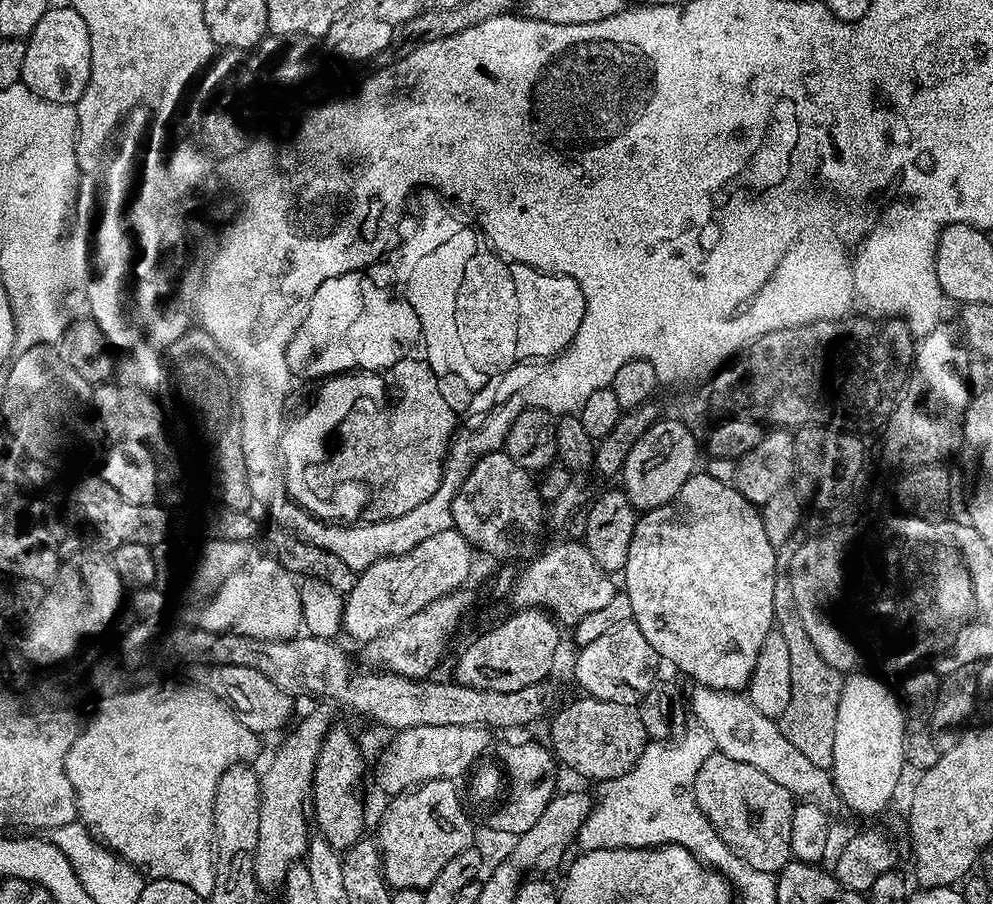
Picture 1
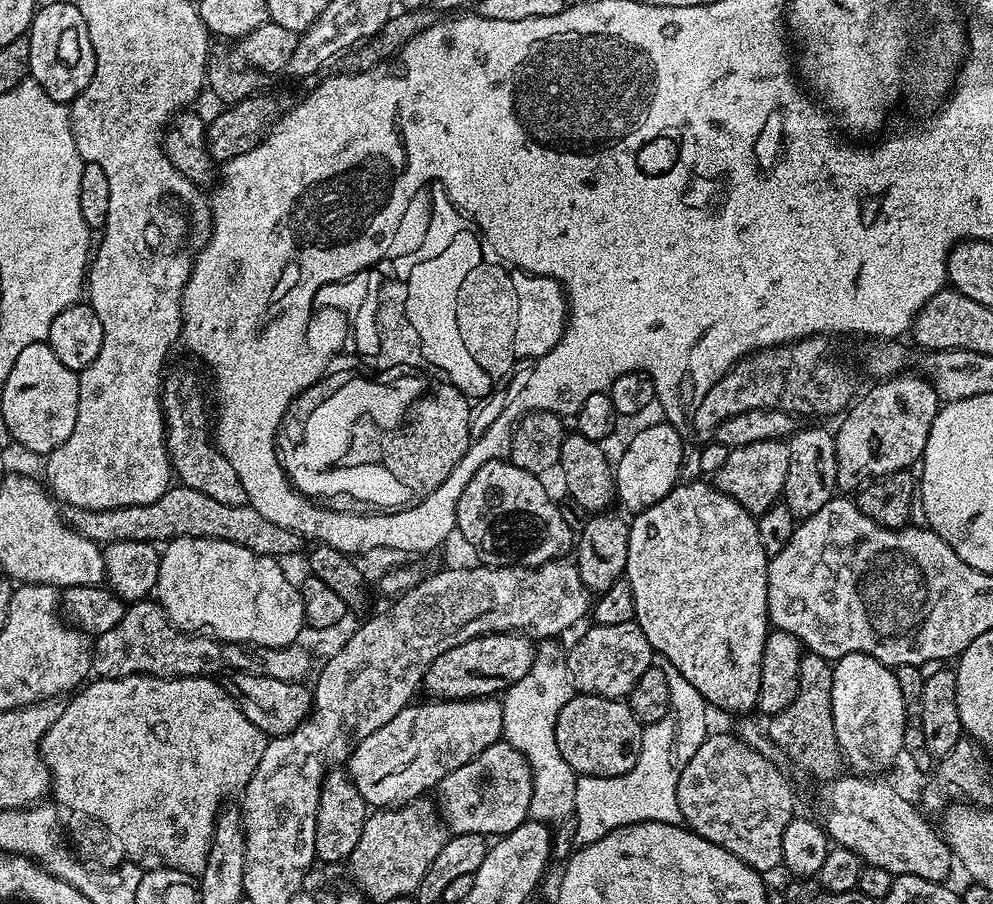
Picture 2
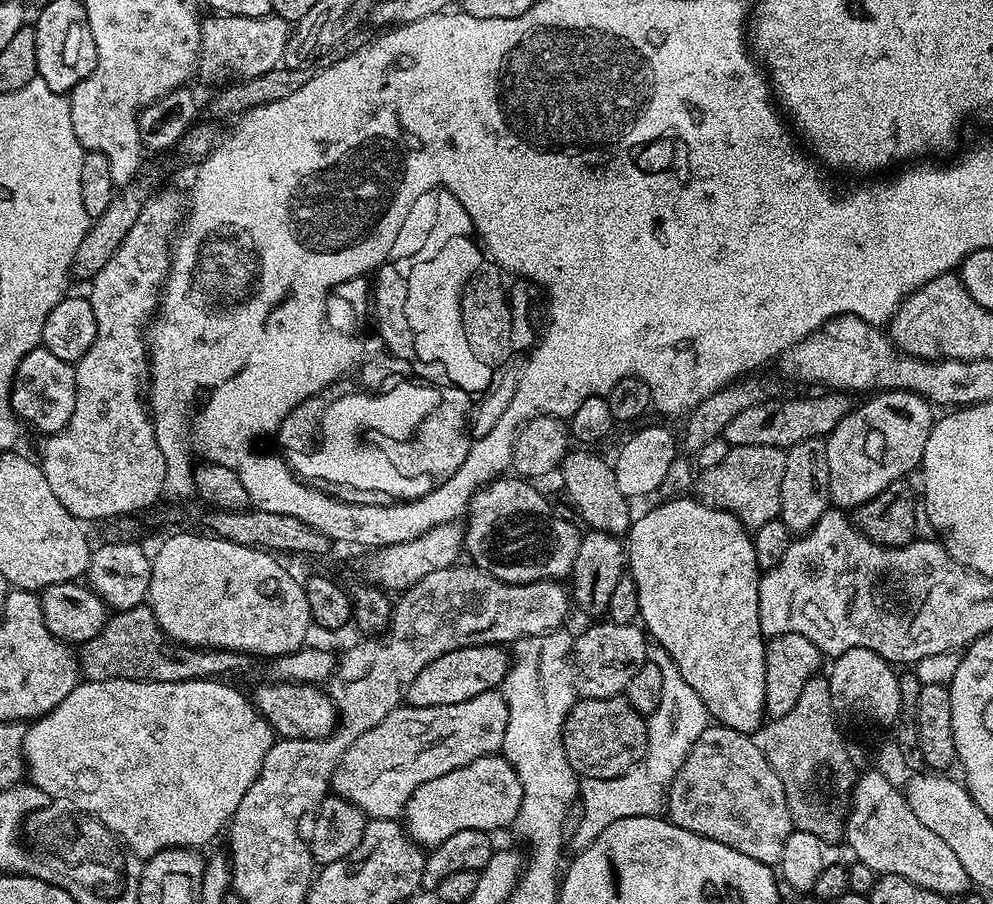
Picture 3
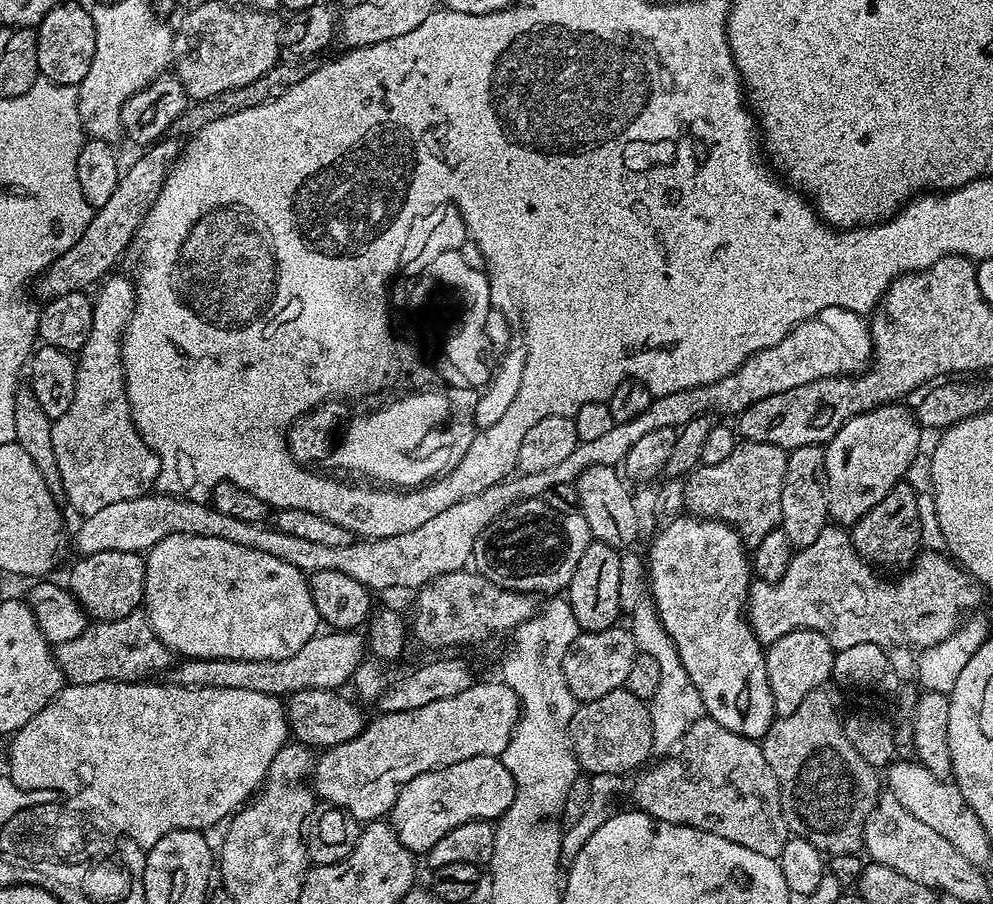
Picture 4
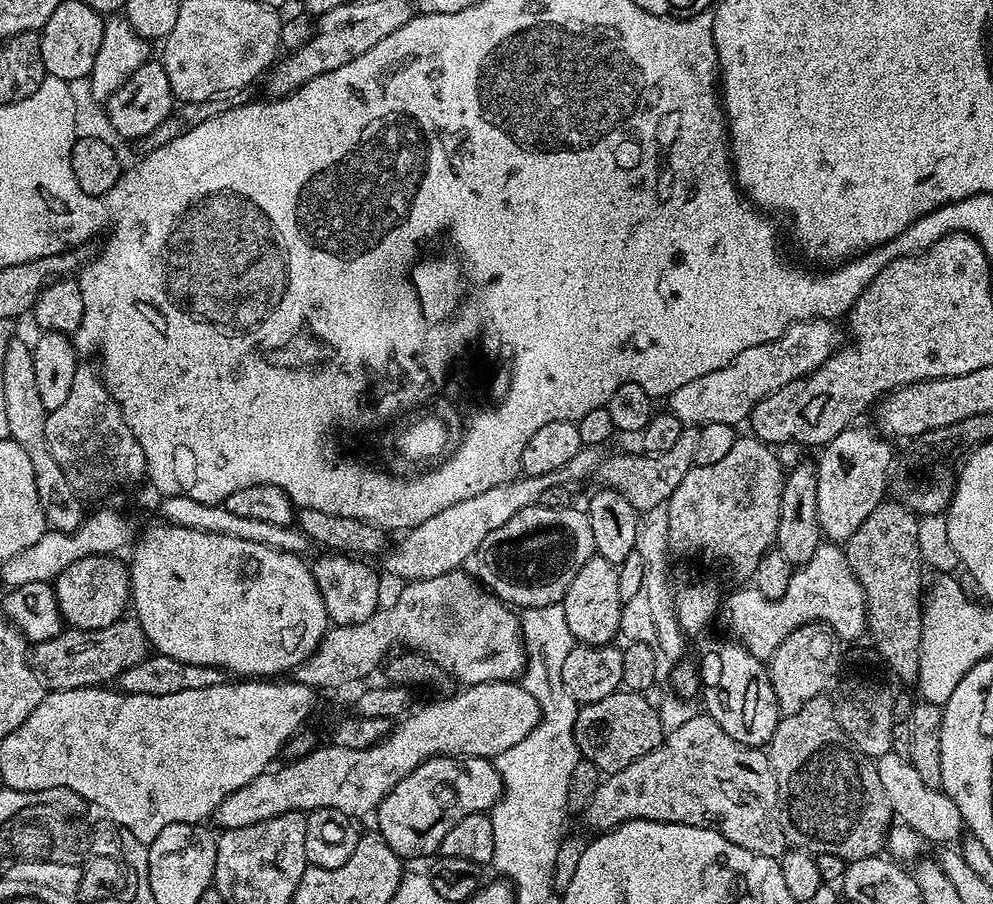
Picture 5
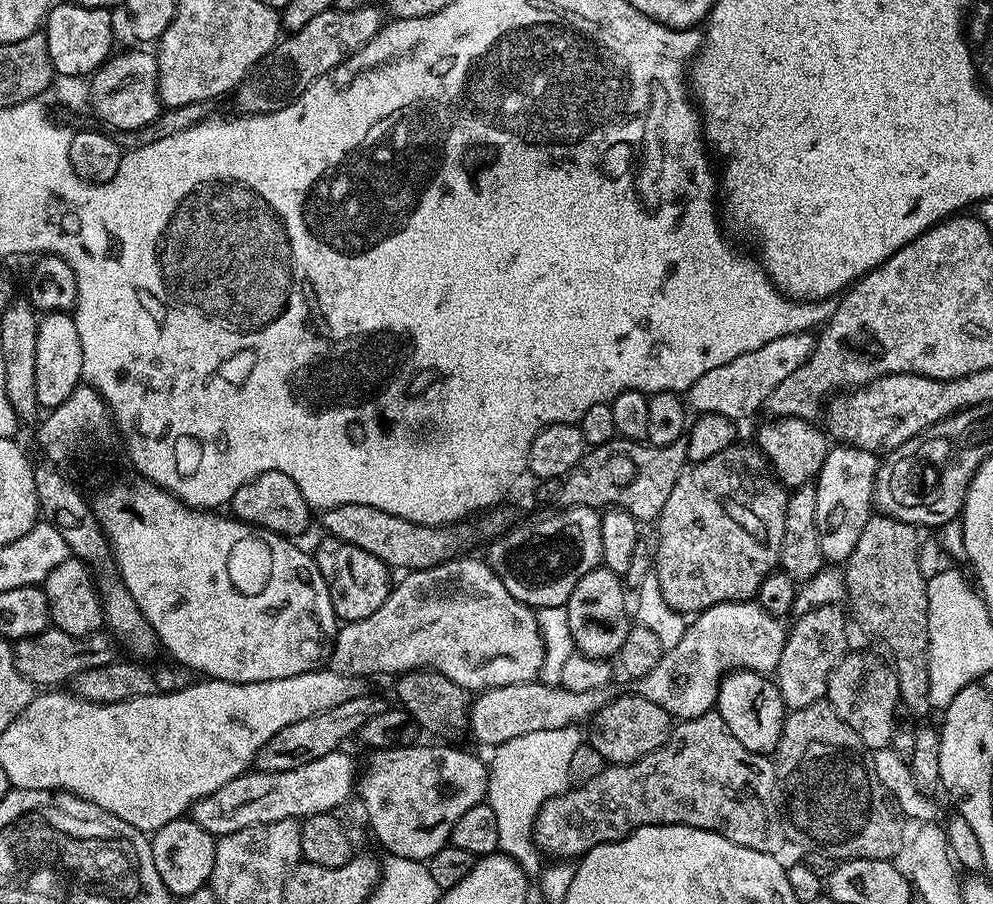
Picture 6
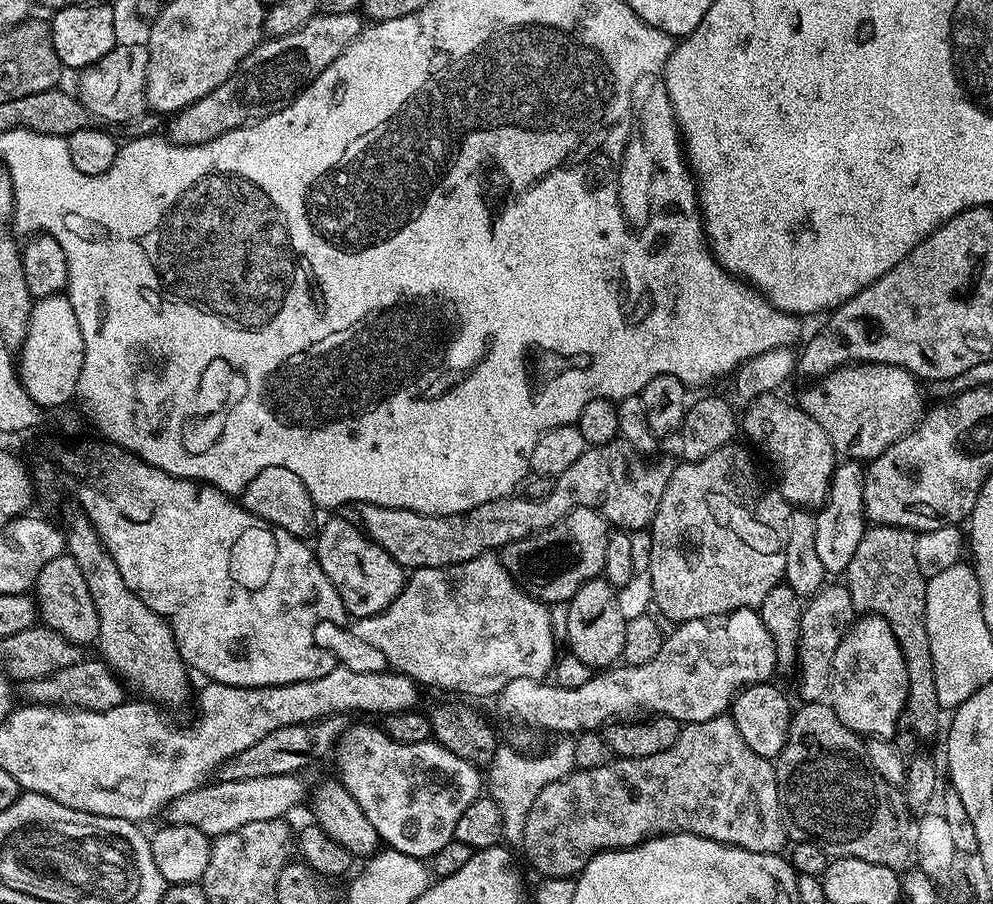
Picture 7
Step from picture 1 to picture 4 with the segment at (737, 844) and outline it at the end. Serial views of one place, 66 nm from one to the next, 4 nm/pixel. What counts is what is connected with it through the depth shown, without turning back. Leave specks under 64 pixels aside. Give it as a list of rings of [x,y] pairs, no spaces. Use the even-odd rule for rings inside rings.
[[[705,718],[686,730],[675,751],[654,764],[644,770],[649,772],[641,771],[635,777],[632,800],[639,811],[650,814],[655,820],[718,834],[718,838],[738,842],[738,846],[746,846],[746,850],[755,850],[757,854],[780,857],[790,833],[782,814],[778,778],[774,778],[774,770],[770,770],[770,762],[766,762],[764,749],[757,741],[734,734],[718,726],[718,722]]]

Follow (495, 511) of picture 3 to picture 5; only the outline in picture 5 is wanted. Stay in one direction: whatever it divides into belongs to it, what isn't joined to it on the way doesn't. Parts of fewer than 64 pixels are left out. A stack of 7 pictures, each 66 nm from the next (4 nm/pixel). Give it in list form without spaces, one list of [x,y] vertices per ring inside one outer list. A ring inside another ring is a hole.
[[[535,504],[518,510],[510,522],[482,538],[482,546],[478,546],[474,557],[474,572],[493,596],[525,610],[561,603],[578,570],[594,555],[594,530],[590,530],[590,518],[583,507],[551,508]]]

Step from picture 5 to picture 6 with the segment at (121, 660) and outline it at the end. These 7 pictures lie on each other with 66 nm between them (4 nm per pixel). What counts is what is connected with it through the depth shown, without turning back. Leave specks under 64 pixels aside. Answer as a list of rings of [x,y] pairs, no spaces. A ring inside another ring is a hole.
[[[50,626],[42,634],[15,641],[16,669],[34,686],[64,686],[87,668],[101,668],[113,663],[118,656],[115,647],[113,637],[103,631],[93,632],[91,636],[75,636]]]

